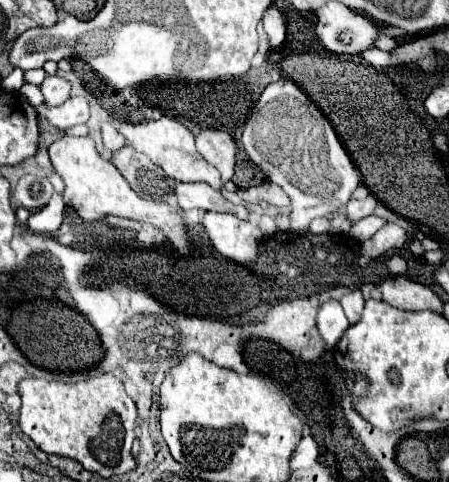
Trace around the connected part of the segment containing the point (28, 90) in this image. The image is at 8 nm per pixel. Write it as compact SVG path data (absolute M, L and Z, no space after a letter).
M25 83L25 85L21 86L19 93L21 93L33 107L37 107L39 103L43 103L43 93L41 93L39 86Z

